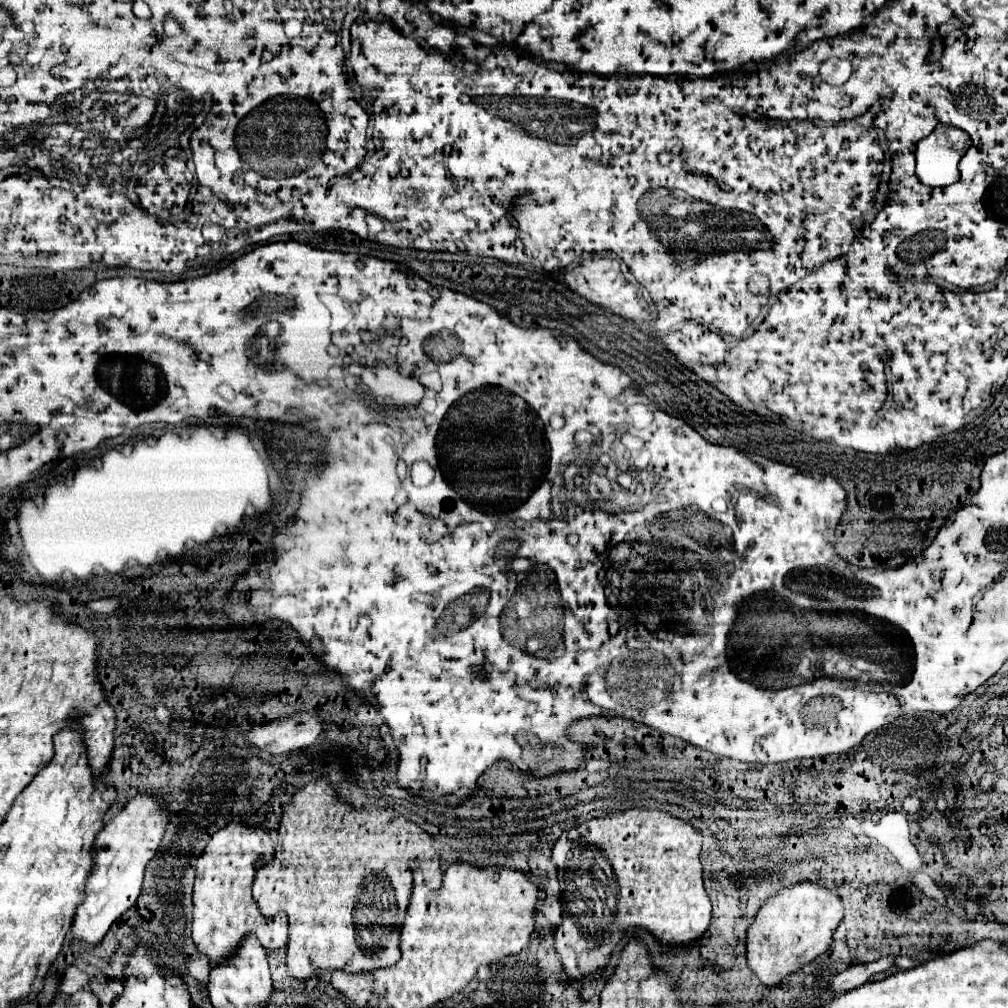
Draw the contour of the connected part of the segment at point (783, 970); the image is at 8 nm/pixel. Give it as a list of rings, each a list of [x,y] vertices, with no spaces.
[[[797,883],[779,891],[773,901],[765,901],[747,933],[747,965],[765,987],[775,987],[787,975],[825,955],[833,943],[833,933],[843,919],[843,905],[837,891],[823,885]]]

